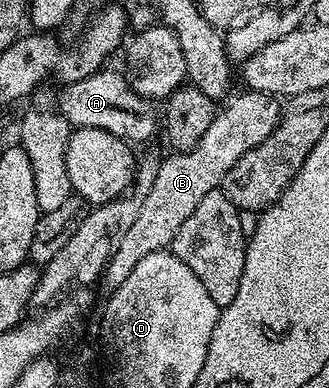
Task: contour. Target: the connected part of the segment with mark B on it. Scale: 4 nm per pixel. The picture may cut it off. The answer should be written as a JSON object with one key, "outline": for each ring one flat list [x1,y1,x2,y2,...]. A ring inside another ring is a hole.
{"outline":[[242,92,233,99,231,97,223,106,228,105,224,109,222,106,216,112,213,123,209,123,209,131,205,131,205,135,201,135,201,143,197,143,197,147,184,153,172,152,171,157,162,158,159,161,157,179,153,179,153,187,149,187,149,195,145,195,145,203,141,203,141,211,137,214,137,220,133,223,133,227,129,227,125,239,117,246,117,251,111,257,111,262,105,270,105,282,107,281,108,290,115,289,123,283,129,277,129,271,133,271,133,267,137,267,137,263,141,263,141,259,145,259,145,255,167,249,177,235,177,231,181,231,181,223,185,223,185,219,189,219,189,215,193,215,197,203,201,203,201,199,205,199,205,195,209,195,209,191,222,186,225,175,229,175,233,163,237,163,237,159,241,159,241,155,245,155,245,151,249,151,257,143,264,141,279,126,281,105,272,94]]}

